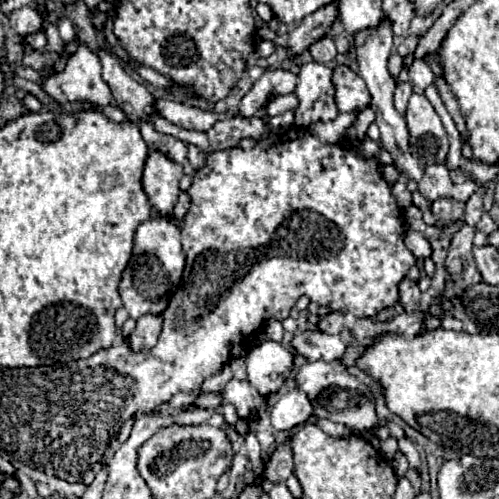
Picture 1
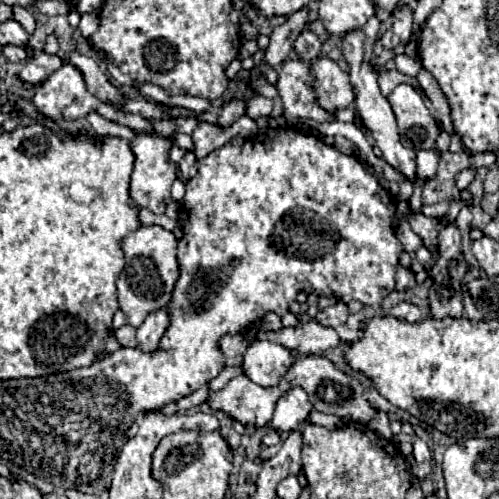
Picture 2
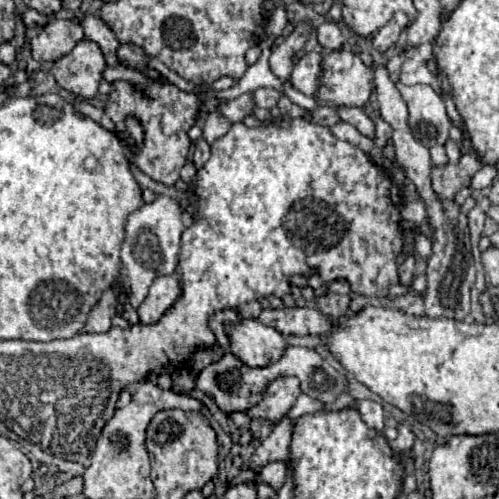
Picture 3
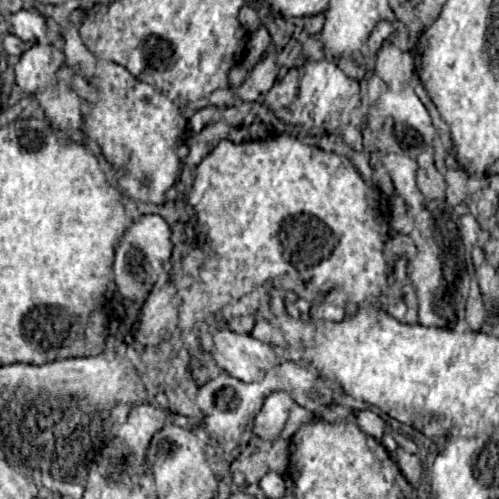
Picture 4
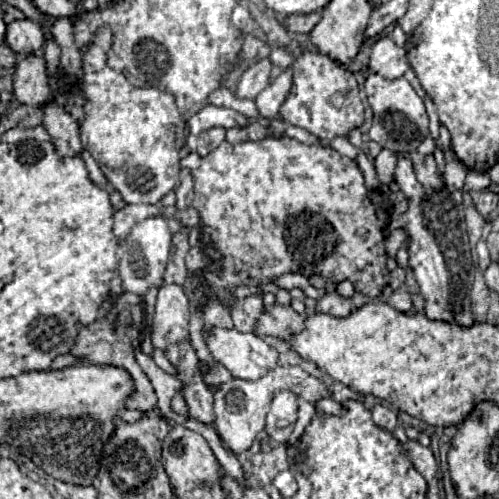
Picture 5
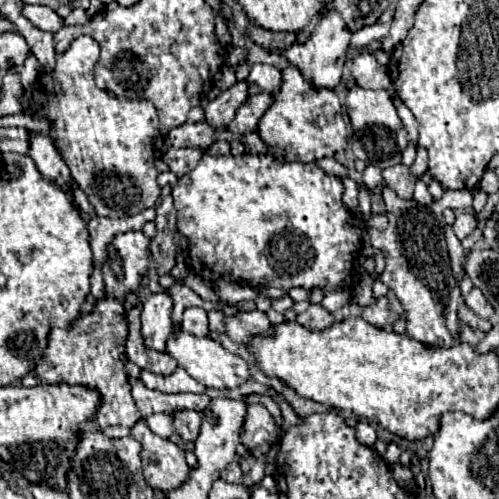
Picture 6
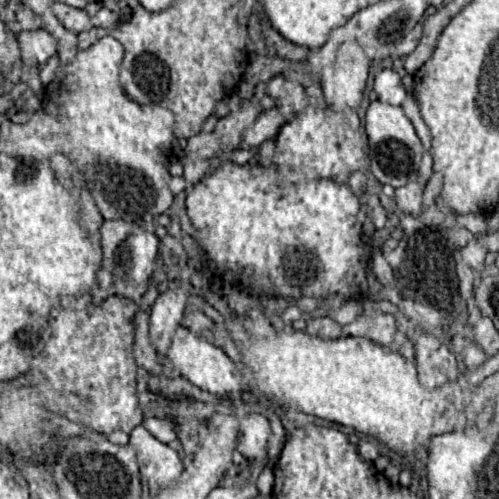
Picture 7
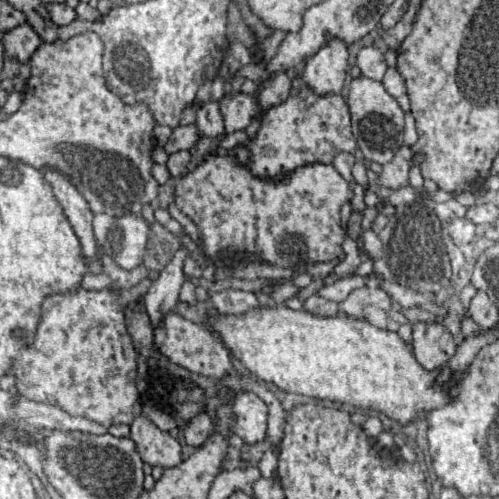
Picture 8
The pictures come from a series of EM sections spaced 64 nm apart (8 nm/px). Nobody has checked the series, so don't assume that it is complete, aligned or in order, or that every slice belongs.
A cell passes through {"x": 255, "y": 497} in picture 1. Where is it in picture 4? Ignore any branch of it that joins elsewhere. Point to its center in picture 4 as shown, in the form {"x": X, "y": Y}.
{"x": 278, "y": 458}

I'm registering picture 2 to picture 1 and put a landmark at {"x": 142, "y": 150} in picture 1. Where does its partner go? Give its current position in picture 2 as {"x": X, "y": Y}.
{"x": 132, "y": 156}

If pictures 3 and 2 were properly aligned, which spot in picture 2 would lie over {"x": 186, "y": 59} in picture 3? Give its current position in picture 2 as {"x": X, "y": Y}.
{"x": 166, "y": 81}

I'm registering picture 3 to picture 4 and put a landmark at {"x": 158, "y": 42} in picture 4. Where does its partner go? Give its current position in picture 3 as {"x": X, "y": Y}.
{"x": 176, "y": 23}

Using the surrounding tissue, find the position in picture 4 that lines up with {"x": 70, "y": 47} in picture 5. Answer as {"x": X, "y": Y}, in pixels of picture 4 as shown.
{"x": 75, "y": 40}

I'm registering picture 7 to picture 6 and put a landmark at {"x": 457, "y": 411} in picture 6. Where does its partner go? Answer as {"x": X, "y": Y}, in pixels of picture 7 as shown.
{"x": 458, "y": 434}

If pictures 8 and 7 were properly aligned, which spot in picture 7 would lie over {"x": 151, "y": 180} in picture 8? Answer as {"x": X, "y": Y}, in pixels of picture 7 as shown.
{"x": 163, "y": 191}

